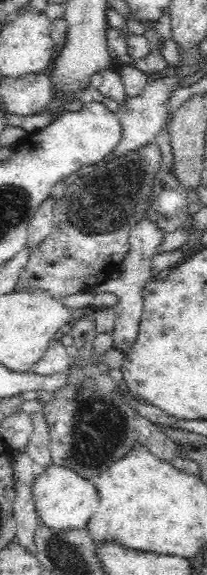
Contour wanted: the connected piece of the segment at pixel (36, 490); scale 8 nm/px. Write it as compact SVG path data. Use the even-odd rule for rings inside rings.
M53 463L51 466L37 470L33 484L33 496L39 521L56 533L87 529L88 522L92 514L97 512L99 505L98 491L94 487L94 481L88 481L76 475L74 470L56 466Z

